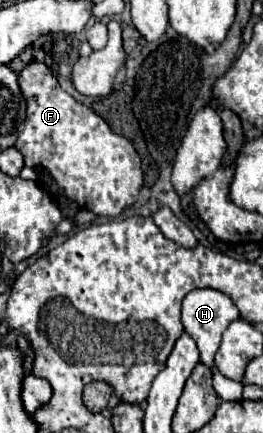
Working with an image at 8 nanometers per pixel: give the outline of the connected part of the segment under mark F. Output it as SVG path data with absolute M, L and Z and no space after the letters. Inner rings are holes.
M32 60L30 64L26 64L26 68L18 76L18 82L28 110L24 130L18 136L20 142L16 142L16 148L20 148L26 166L44 166L70 200L78 202L82 208L92 210L98 216L120 216L126 206L132 206L144 184L144 170L132 142L124 136L114 134L92 108L76 102L68 92L64 92L44 62Z

